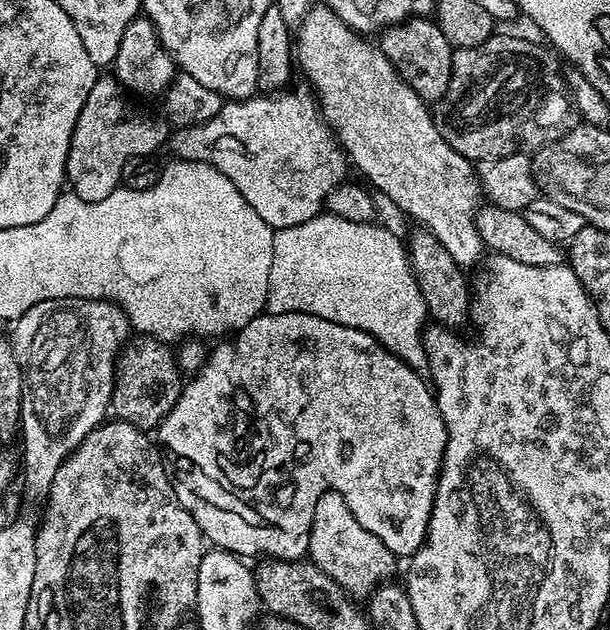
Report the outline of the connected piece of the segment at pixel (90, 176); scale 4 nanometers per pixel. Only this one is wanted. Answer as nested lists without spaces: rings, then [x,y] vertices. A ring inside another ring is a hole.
[[[99,77],[93,89],[89,89],[89,97],[77,117],[67,154],[66,182],[70,190],[87,203],[101,201],[121,186],[121,169],[125,169],[125,161],[142,155],[154,156],[155,150],[168,142],[166,118],[154,119],[138,111],[130,101],[118,79]]]

